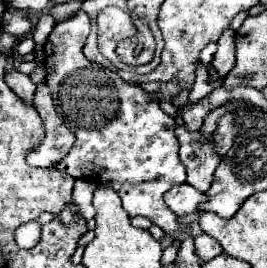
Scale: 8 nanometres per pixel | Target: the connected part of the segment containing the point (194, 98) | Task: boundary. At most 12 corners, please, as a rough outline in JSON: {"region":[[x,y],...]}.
{"region":[[205,64],[197,66],[197,80],[189,102],[197,104],[215,88],[223,86],[223,80],[209,82]]}

